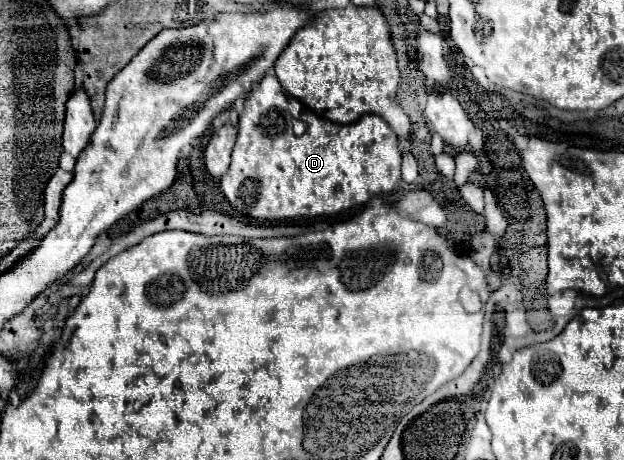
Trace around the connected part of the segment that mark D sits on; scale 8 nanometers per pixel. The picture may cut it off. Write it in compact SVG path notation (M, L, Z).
M265 75L249 93L249 97L245 99L245 109L239 115L239 135L237 135L237 143L233 147L233 155L231 155L231 167L229 171L221 177L219 187L223 191L223 195L227 197L227 201L231 203L231 207L247 217L259 219L259 221L285 221L285 219L299 219L299 217L321 217L321 215L337 215L341 211L347 211L351 207L357 205L365 205L371 197L375 195L391 195L395 191L397 181L401 179L401 151L399 151L399 141L395 131L379 117L379 115L363 115L359 121L351 123L351 125L335 125L319 115L315 115L313 111L309 111L303 103L299 103L297 99L293 99L291 95L287 95L283 91L283 87L279 85L275 75Z

